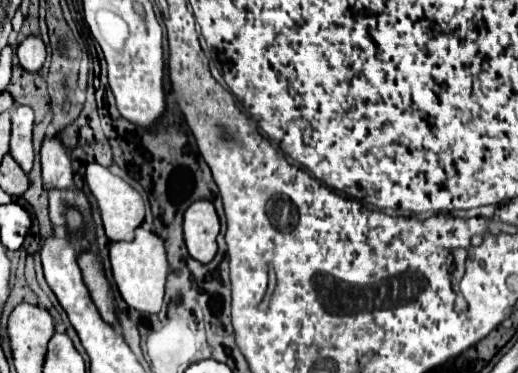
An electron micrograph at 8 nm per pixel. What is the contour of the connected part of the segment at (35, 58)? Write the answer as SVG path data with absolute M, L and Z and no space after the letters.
M37 36L25 38L17 48L17 56L19 56L19 62L21 62L23 70L27 70L31 74L41 72L43 62L45 62L45 44L43 44L43 40L37 38Z

